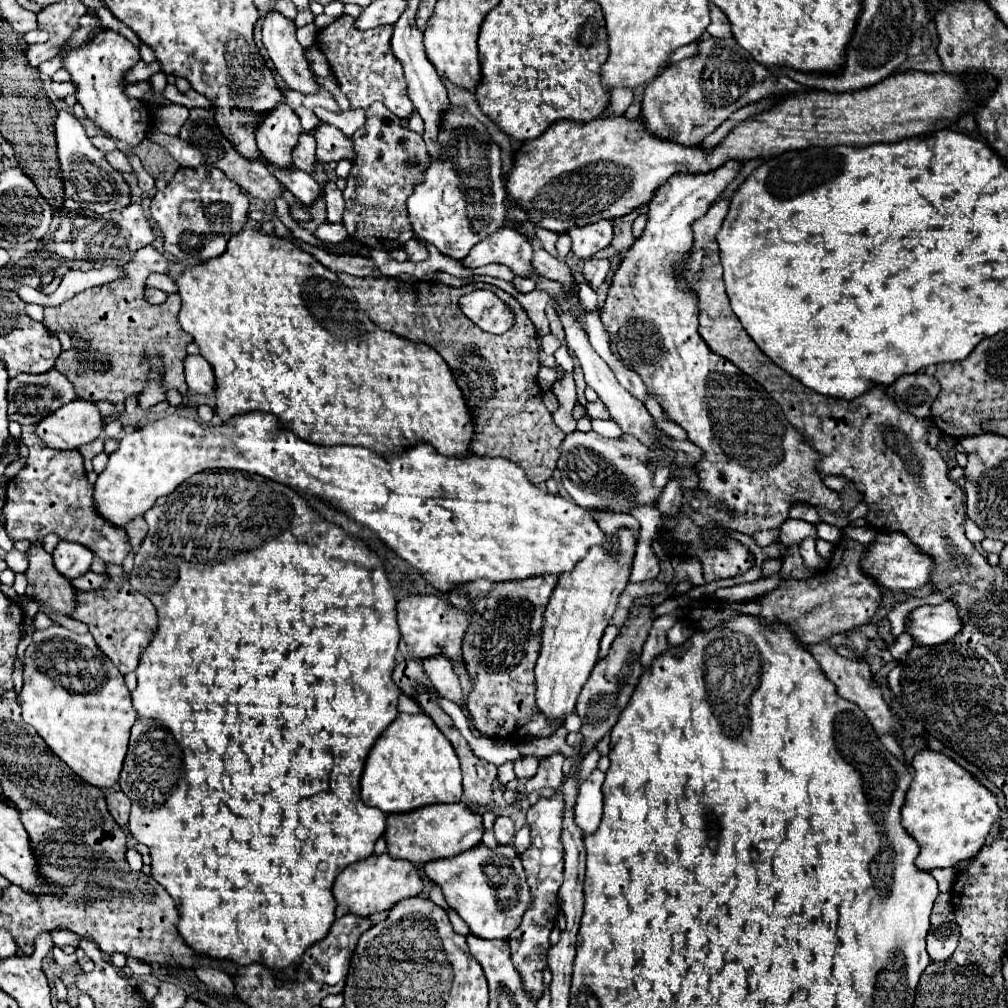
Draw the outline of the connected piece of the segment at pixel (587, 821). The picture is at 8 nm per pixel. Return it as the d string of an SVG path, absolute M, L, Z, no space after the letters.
M595 769L579 787L577 807L575 807L575 823L581 827L585 835L593 833L599 827L601 813L603 813L603 785L605 773Z

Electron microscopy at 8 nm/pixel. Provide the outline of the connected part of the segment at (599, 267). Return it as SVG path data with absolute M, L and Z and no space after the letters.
M589 259L585 261L583 277L593 289L597 289L605 281L607 271L609 271L609 259Z

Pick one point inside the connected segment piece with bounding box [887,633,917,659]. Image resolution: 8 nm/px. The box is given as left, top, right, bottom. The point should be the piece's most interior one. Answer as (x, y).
(903, 644)

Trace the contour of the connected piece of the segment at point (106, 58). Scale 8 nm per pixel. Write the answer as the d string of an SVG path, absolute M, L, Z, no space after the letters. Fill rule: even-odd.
M103 29L103 33L97 33L91 41L79 45L79 49L63 55L63 67L71 73L71 81L77 87L77 101L85 109L87 119L91 119L109 137L115 137L131 147L137 147L151 127L149 107L143 101L129 99L123 93L123 77L137 61L139 51L123 35L109 29Z

